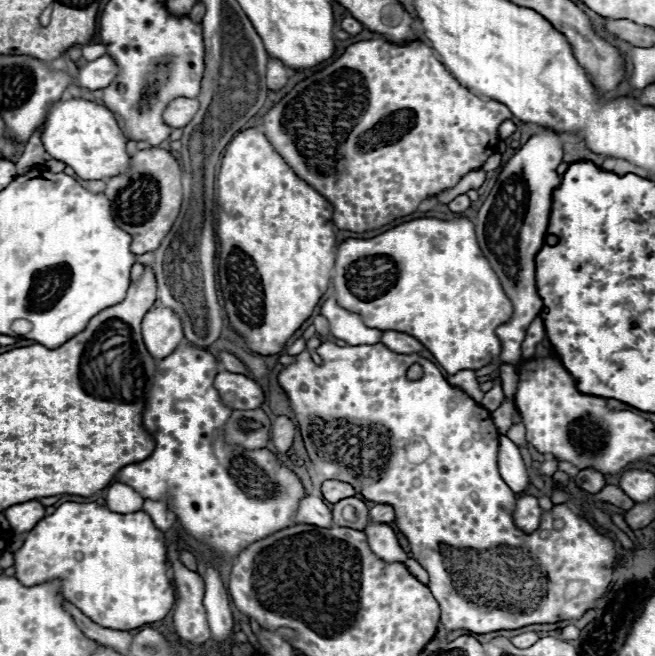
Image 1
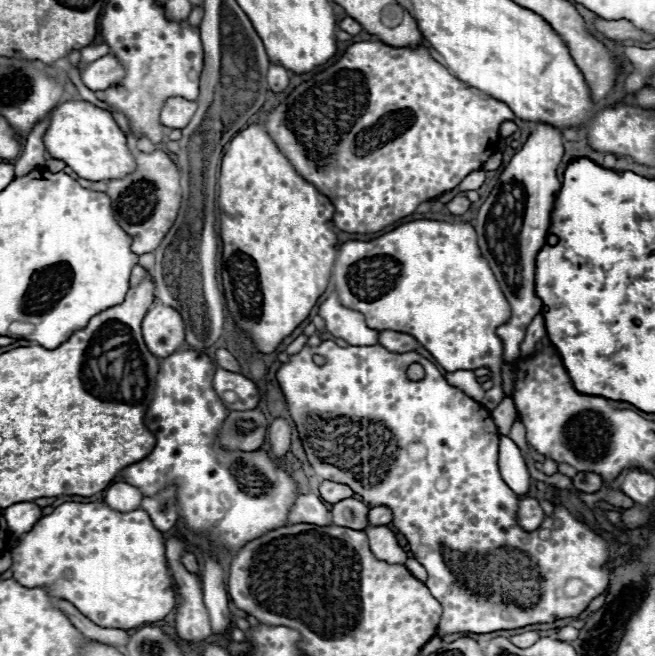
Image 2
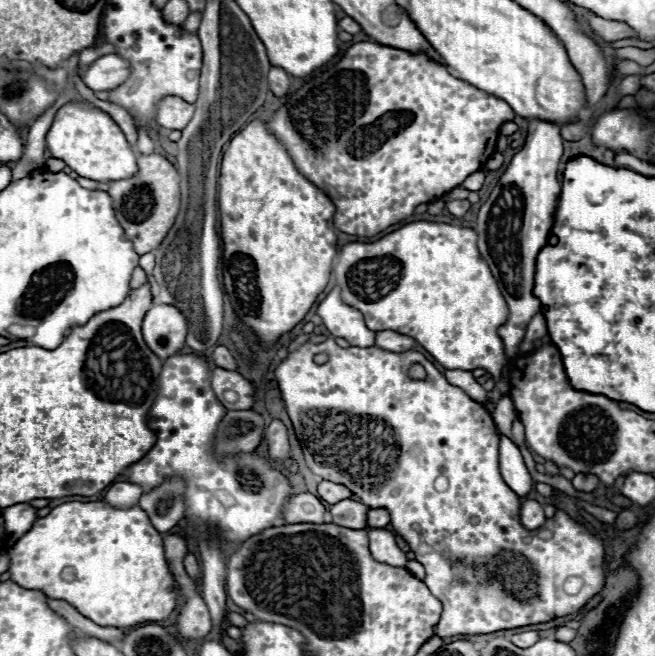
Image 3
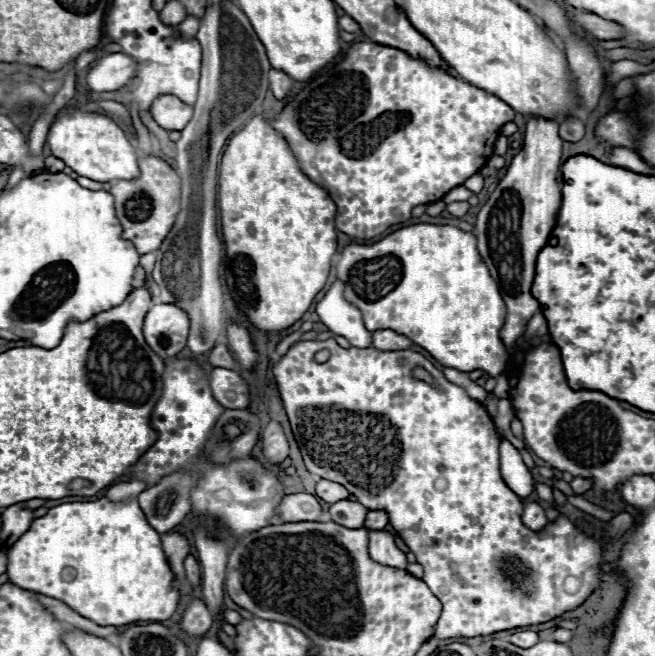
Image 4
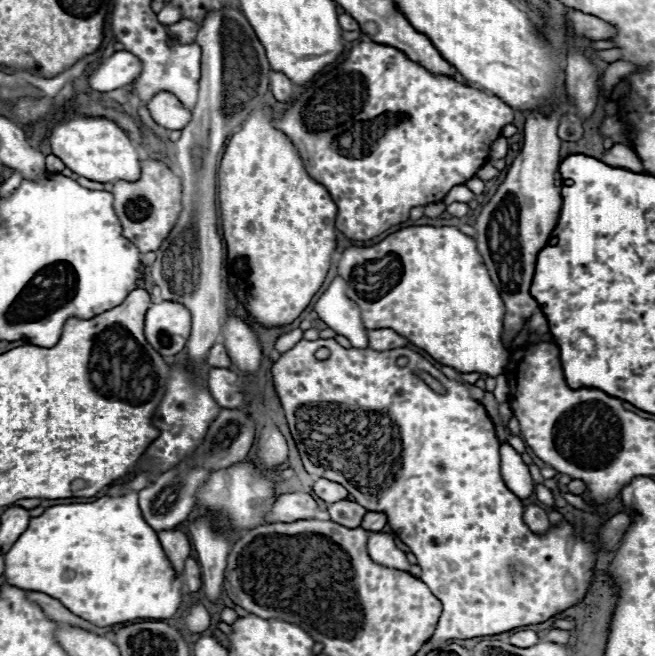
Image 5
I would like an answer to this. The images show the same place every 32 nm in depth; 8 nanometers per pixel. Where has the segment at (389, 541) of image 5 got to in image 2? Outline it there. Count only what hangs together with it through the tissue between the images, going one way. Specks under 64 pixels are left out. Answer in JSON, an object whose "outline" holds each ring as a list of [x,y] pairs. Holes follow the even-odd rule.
{"outline":[[[366,526],[366,534],[370,538],[372,554],[388,564],[404,564],[408,560],[406,552],[398,546],[396,536],[386,526]]]}

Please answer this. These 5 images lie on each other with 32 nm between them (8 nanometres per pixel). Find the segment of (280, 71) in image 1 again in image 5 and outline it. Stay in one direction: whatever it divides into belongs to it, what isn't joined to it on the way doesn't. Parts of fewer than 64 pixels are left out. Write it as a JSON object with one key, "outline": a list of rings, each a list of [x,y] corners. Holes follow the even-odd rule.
{"outline":[[[270,72],[270,88],[278,102],[288,104],[292,100],[292,82],[284,74]]]}

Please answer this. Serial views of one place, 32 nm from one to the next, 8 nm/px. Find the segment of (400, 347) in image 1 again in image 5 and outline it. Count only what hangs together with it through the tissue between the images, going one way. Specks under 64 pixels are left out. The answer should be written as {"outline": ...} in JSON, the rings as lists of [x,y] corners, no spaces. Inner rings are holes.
{"outline":[[[380,328],[380,330],[366,330],[368,334],[368,346],[372,350],[392,350],[392,348],[400,348],[400,346],[406,346],[408,340],[402,338],[400,334],[396,334],[394,330],[390,328]]]}

